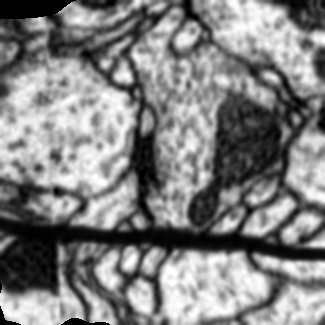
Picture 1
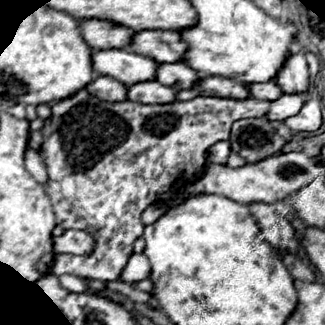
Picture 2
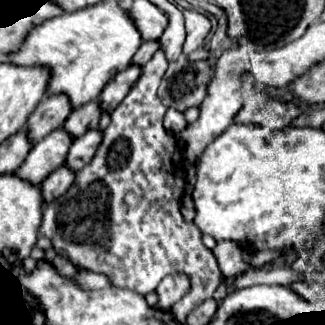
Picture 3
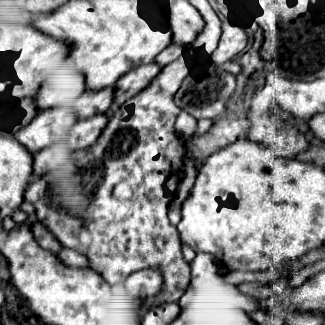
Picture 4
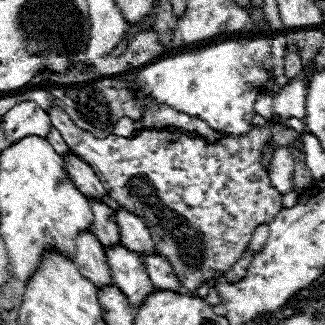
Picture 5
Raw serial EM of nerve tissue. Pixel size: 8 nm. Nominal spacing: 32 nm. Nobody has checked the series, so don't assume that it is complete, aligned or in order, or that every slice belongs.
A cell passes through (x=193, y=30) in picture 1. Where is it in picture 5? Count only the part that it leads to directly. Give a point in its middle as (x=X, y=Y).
(x=280, y=169)

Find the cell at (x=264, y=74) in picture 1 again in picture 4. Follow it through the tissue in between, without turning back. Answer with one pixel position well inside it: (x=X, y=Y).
(x=72, y=258)

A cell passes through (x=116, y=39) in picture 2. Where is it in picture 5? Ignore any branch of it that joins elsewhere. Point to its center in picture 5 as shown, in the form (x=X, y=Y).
(x=119, y=316)

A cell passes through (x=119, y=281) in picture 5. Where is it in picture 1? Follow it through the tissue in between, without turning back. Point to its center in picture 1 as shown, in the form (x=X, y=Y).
(x=263, y=222)

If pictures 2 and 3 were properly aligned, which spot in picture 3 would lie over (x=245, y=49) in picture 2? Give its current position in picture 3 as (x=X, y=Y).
(x=102, y=43)

